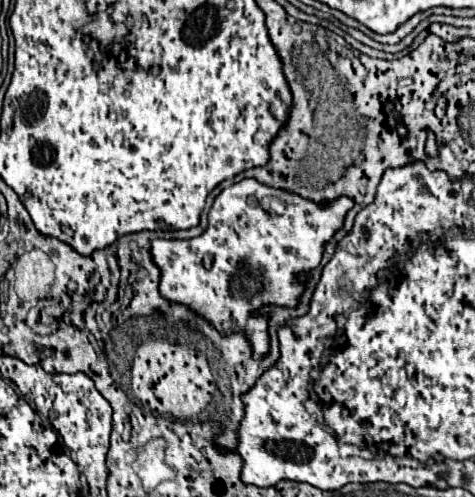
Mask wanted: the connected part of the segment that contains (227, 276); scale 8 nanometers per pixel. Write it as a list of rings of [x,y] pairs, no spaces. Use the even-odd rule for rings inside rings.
[[[243,178],[241,182],[223,188],[221,194],[213,200],[207,214],[207,228],[201,236],[189,240],[149,240],[153,264],[161,270],[161,296],[167,298],[171,304],[187,306],[225,336],[241,332],[251,344],[251,354],[255,360],[263,360],[269,356],[269,316],[263,310],[267,306],[299,306],[311,270],[317,268],[321,262],[325,244],[343,226],[343,218],[353,206],[353,198],[349,196],[337,196],[335,200],[325,202],[313,202],[301,196],[293,196],[295,200],[289,200],[289,196],[289,192],[265,186],[259,180]]]

